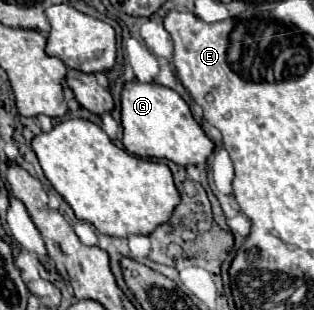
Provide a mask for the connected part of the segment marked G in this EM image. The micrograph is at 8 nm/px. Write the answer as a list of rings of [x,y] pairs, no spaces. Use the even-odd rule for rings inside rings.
[[[129,82],[121,94],[121,126],[123,146],[139,158],[171,160],[177,166],[203,166],[213,154],[215,144],[205,136],[203,128],[191,116],[185,100],[171,88],[159,84]]]

